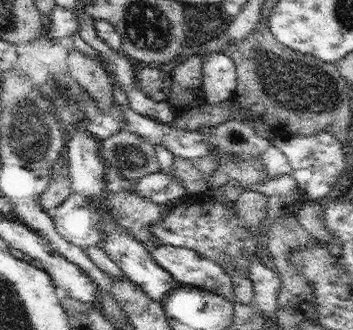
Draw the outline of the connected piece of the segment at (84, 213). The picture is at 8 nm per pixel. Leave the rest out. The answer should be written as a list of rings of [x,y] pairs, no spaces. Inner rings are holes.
[[[72,194],[51,213],[58,234],[66,241],[81,247],[100,247],[104,244],[102,221],[98,204],[82,194]]]

